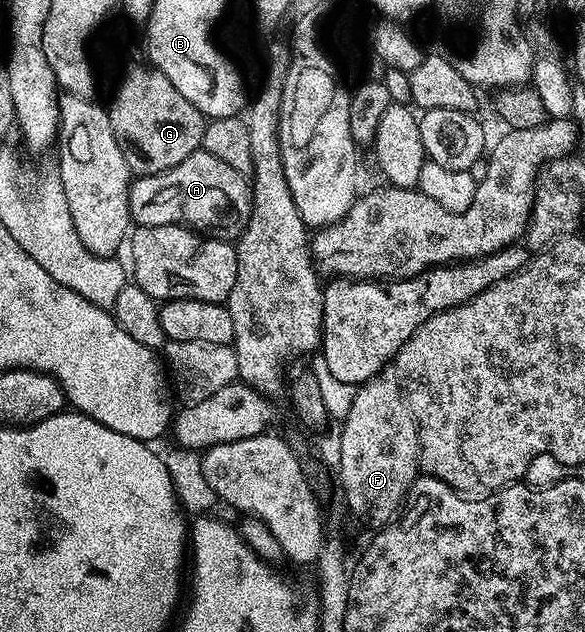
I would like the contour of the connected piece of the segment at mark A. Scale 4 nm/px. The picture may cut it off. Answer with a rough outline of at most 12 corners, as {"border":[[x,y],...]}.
{"border":[[204,148],[129,188],[137,226],[240,239],[253,187]]}

